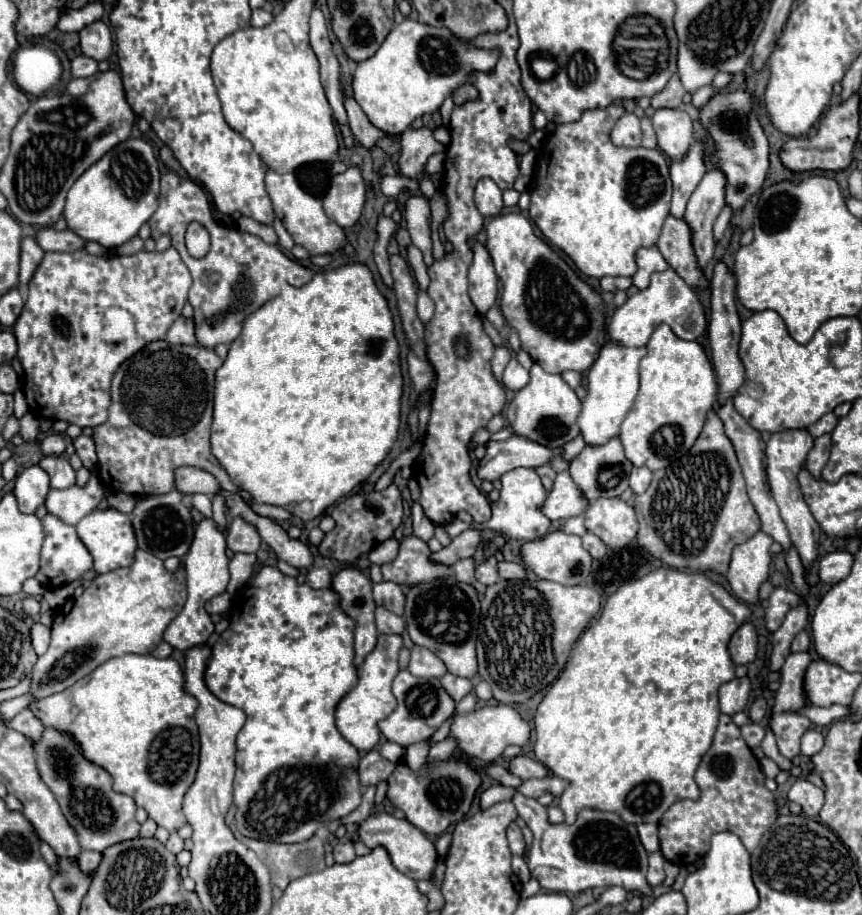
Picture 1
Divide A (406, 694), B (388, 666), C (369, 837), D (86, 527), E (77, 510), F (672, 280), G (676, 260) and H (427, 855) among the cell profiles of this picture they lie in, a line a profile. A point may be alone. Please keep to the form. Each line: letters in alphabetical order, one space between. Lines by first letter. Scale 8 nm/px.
A
B
C H
D
E
F
G

